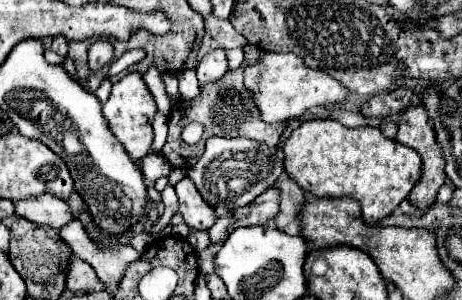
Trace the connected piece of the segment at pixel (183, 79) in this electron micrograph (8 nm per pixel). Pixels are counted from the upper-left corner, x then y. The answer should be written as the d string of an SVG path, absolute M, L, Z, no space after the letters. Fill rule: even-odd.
M185 69L181 73L177 73L179 79L179 97L185 101L191 101L199 95L199 81L195 77L193 69Z

